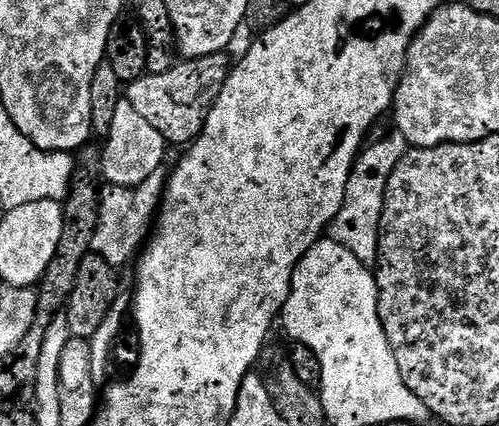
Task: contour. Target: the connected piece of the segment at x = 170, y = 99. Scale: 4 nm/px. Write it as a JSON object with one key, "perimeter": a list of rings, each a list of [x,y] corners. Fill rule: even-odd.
{"perimeter":[[[223,51],[193,60],[184,58],[173,63],[171,68],[149,71],[127,85],[126,99],[162,133],[169,145],[191,145],[203,132],[206,118],[228,80],[228,55],[227,51]]]}

